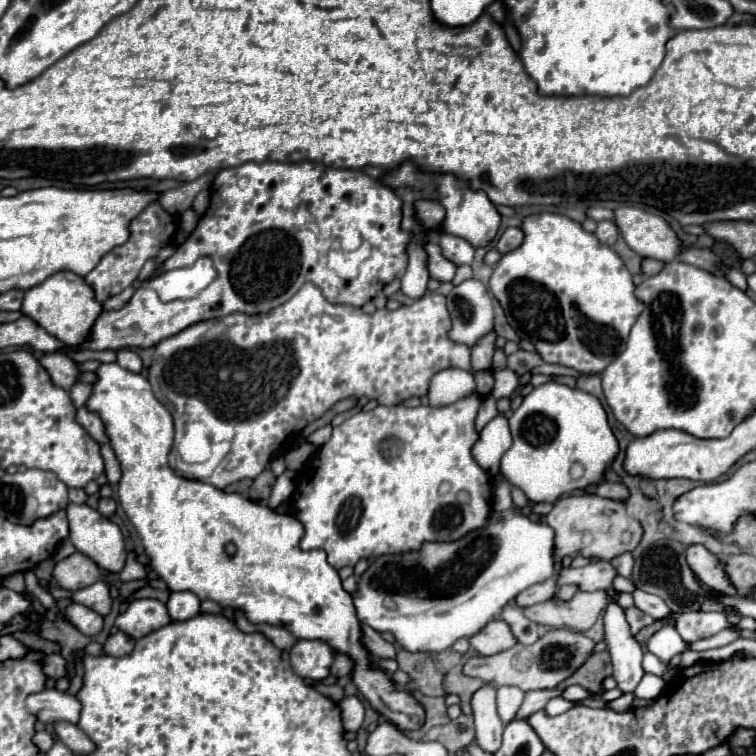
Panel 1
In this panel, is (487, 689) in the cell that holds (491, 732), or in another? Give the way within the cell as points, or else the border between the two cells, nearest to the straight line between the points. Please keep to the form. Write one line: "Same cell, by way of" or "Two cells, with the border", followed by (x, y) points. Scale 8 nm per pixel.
Same cell, by way of (489, 711)

